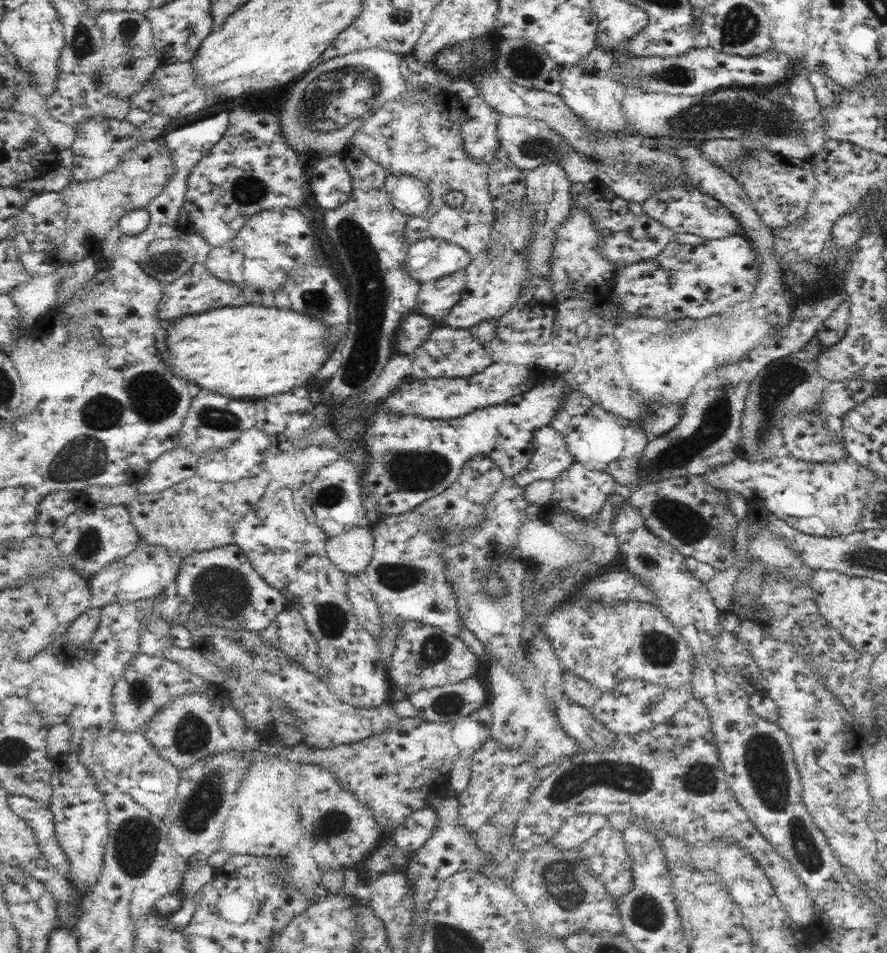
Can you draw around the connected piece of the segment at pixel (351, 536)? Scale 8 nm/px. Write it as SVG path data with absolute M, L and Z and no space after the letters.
M367 523L330 536L326 543L328 559L345 575L359 576L372 560L373 542L372 526Z

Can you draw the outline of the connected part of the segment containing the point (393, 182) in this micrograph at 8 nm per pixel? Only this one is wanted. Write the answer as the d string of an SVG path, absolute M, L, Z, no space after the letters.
M407 174L387 175L385 189L392 204L408 216L425 216L429 207L431 190L417 176Z

